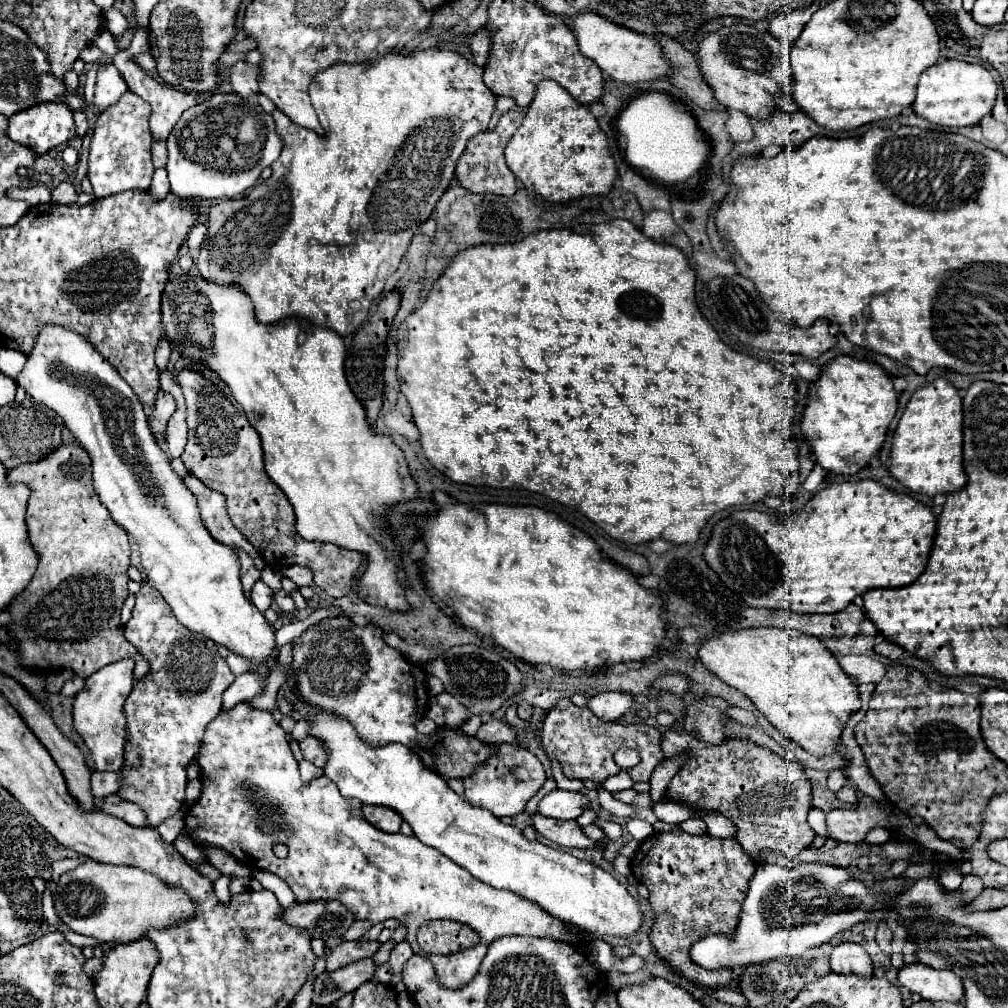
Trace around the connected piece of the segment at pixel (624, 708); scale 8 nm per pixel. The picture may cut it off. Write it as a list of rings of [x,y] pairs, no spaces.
[[[601,692],[587,700],[587,708],[595,716],[607,722],[623,718],[623,714],[629,712],[633,704],[635,700],[631,698],[631,694],[623,694],[623,692]]]

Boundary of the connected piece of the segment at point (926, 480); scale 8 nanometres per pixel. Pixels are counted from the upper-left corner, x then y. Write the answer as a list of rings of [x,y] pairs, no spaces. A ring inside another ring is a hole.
[[[945,378],[919,388],[895,430],[889,472],[915,494],[951,494],[967,484],[963,466],[963,402],[959,390]]]

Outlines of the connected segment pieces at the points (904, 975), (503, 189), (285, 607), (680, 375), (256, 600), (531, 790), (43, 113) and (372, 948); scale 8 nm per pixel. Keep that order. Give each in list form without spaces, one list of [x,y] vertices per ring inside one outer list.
[[[917,962],[901,968],[899,982],[911,992],[921,994],[921,998],[925,1000],[947,1000],[947,1002],[963,1000],[961,980],[953,972],[927,968],[927,964]]]
[[[523,110],[505,112],[493,130],[479,132],[479,136],[471,138],[471,144],[467,144],[467,152],[459,158],[459,164],[455,168],[455,178],[463,188],[467,188],[473,194],[497,194],[497,196],[513,196],[517,192],[517,180],[505,164],[503,150],[511,140],[511,136],[515,134],[515,130],[521,126],[523,116],[525,116]]]
[[[283,590],[275,594],[275,604],[277,604],[277,608],[279,608],[281,612],[293,612],[293,610],[295,610],[293,598],[291,598],[289,594],[285,594]]]
[[[615,219],[615,220],[612,220],[612,221],[609,221],[609,222],[605,222],[605,223],[603,223],[603,224],[597,224],[597,225],[591,225],[591,226],[590,226],[590,227],[589,227],[589,228],[588,228],[588,229],[587,229],[587,230],[584,230],[584,229],[583,229],[583,231],[582,231],[582,228],[583,228],[583,227],[580,227],[580,228],[576,228],[576,227],[573,227],[573,228],[564,228],[564,229],[569,229],[569,230],[543,230],[543,232],[535,232],[535,234],[529,234],[529,236],[527,236],[527,238],[523,238],[523,240],[521,240],[521,242],[515,242],[515,244],[481,244],[481,246],[473,246],[473,248],[469,248],[469,250],[465,250],[465,252],[461,252],[461,254],[459,254],[459,256],[455,256],[455,260],[453,260],[453,262],[451,262],[451,264],[449,264],[449,266],[447,266],[447,270],[445,270],[445,272],[443,272],[443,276],[441,276],[441,278],[439,278],[439,280],[437,280],[437,282],[435,282],[435,286],[433,286],[433,290],[431,290],[431,292],[429,292],[429,296],[427,296],[427,300],[425,300],[425,302],[423,302],[423,304],[421,304],[421,306],[419,306],[419,308],[417,308],[417,310],[413,310],[413,312],[411,312],[411,314],[409,314],[409,316],[407,316],[407,320],[405,320],[405,322],[403,322],[403,324],[401,324],[401,328],[399,328],[399,334],[397,334],[397,346],[399,346],[399,380],[401,380],[401,392],[403,392],[403,394],[405,394],[405,398],[407,398],[407,400],[409,400],[409,404],[411,404],[411,408],[413,408],[413,420],[415,420],[415,426],[417,426],[417,428],[419,428],[419,432],[421,432],[421,446],[423,446],[423,452],[425,452],[425,456],[427,456],[427,460],[429,460],[429,462],[431,462],[431,464],[433,464],[433,466],[435,466],[435,468],[437,468],[437,470],[439,470],[439,472],[443,472],[443,474],[445,474],[445,476],[447,476],[447,478],[451,478],[451,480],[453,480],[453,482],[459,482],[459,484],[471,484],[471,486],[491,486],[491,488],[513,488],[513,486],[523,486],[523,488],[525,488],[525,490],[529,490],[529,492],[537,492],[537,494],[543,494],[543,496],[547,496],[547,498],[551,498],[551,500],[557,500],[557,502],[559,502],[559,504],[565,504],[565,506],[571,506],[571,508],[575,508],[575,510],[579,510],[579,512],[581,512],[581,514],[585,514],[585,516],[587,516],[587,518],[589,518],[589,520],[591,520],[591,522],[595,522],[595,524],[597,524],[597,526],[599,526],[599,528],[601,528],[601,530],[603,530],[603,532],[605,532],[605,534],[609,534],[609,536],[611,536],[611,538],[617,538],[617,540],[621,540],[621,542],[627,542],[627,544],[643,544],[643,542],[651,542],[651,540],[657,540],[657,538],[663,538],[663,540],[667,540],[667,542],[673,542],[673,544],[689,544],[689,542],[697,542],[697,540],[699,540],[699,536],[701,536],[701,530],[703,530],[703,526],[705,526],[705,524],[707,524],[707,520],[709,520],[709,518],[711,518],[711,516],[713,516],[713,514],[715,514],[715,512],[721,512],[721,510],[725,510],[725,508],[731,508],[731,506],[749,506],[749,504],[755,504],[755,502],[761,502],[761,500],[763,500],[763,498],[765,498],[765,496],[779,496],[779,498],[783,498],[783,500],[785,500],[785,502],[791,502],[791,500],[795,500],[795,498],[797,498],[797,494],[799,494],[799,486],[801,486],[801,480],[799,480],[799,460],[798,460],[798,450],[799,450],[799,446],[798,446],[798,445],[797,445],[797,442],[796,442],[796,441],[795,441],[795,440],[796,440],[796,438],[795,438],[795,435],[794,435],[794,433],[793,433],[793,430],[791,430],[791,422],[793,422],[793,418],[795,418],[795,400],[793,400],[793,396],[795,396],[795,392],[797,392],[797,388],[795,388],[795,384],[791,384],[791,382],[789,382],[789,378],[787,378],[787,376],[785,376],[785,374],[781,374],[781,372],[779,372],[779,370],[775,370],[775,368],[773,368],[773,366],[771,366],[771,364],[767,364],[767,362],[759,362],[759,360],[755,360],[755,358],[751,358],[751,356],[747,356],[747,354],[741,354],[741,352],[733,352],[733,350],[731,350],[731,348],[729,348],[729,346],[725,346],[725,344],[723,344],[723,342],[721,342],[721,338],[719,338],[719,336],[717,336],[717,332],[715,332],[715,328],[713,328],[713,326],[711,326],[711,324],[709,324],[709,322],[707,322],[707,320],[705,320],[705,318],[703,318],[703,314],[701,314],[701,312],[699,312],[699,308],[697,308],[697,302],[695,302],[695,280],[697,280],[697,274],[695,274],[695,270],[693,270],[693,268],[691,268],[691,266],[689,266],[689,260],[687,260],[687,256],[685,256],[685,254],[683,254],[683,252],[681,252],[681,250],[679,250],[679,248],[675,248],[675,246],[671,246],[671,244],[659,244],[659,242],[655,242],[655,240],[651,240],[651,238],[647,238],[647,236],[645,236],[645,234],[643,234],[643,232],[641,232],[641,230],[639,230],[639,228],[635,228],[635,226],[633,226],[633,224],[631,224],[631,222],[629,222],[629,221],[628,221],[628,220],[624,220],[624,219]]]
[[[261,580],[255,582],[255,586],[251,588],[251,594],[249,596],[251,596],[251,602],[257,606],[259,612],[265,612],[271,606],[271,602],[273,602],[271,588],[265,582],[261,582]]]
[[[501,744],[499,754],[495,758],[491,758],[487,764],[479,766],[473,776],[463,780],[463,784],[465,784],[465,800],[469,804],[487,808],[497,818],[517,816],[517,814],[525,812],[527,802],[537,794],[537,790],[543,786],[545,778],[547,776],[545,776],[543,764],[539,762],[539,758],[533,752]]]
[[[45,102],[13,114],[7,136],[31,148],[37,156],[43,156],[47,150],[77,138],[77,126],[73,112],[63,102]]]
[[[341,942],[337,944],[325,960],[325,970],[333,972],[351,962],[371,958],[379,948],[379,942]]]

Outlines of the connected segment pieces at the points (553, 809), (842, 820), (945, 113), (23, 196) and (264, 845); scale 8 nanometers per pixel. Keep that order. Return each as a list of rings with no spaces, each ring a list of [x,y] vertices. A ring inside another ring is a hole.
[[[555,788],[539,802],[539,814],[555,820],[577,820],[591,802],[583,792],[567,792]]]
[[[863,796],[855,810],[831,810],[827,814],[829,836],[839,842],[863,842],[871,828],[891,828],[889,816],[883,812],[877,800]]]
[[[941,60],[937,66],[921,74],[913,110],[917,116],[937,126],[963,128],[963,126],[975,126],[987,114],[991,114],[995,100],[997,100],[997,82],[985,66],[961,60]]]
[[[31,186],[31,188],[23,188],[23,190],[11,188],[11,192],[7,192],[7,196],[11,196],[13,200],[27,200],[31,206],[51,202],[51,192],[45,186]]]
[[[245,702],[237,704],[233,710],[229,712],[221,712],[209,726],[207,726],[207,732],[203,736],[203,748],[197,756],[197,762],[201,764],[201,770],[203,770],[203,776],[207,776],[209,780],[201,780],[203,782],[203,792],[201,792],[201,798],[197,802],[191,804],[189,808],[189,816],[185,816],[185,832],[191,836],[191,840],[197,844],[197,846],[215,846],[215,848],[223,848],[227,850],[233,858],[237,858],[239,862],[243,862],[245,866],[257,866],[261,870],[267,870],[267,872],[273,872],[277,876],[281,876],[293,890],[297,902],[313,902],[313,900],[339,900],[343,902],[349,910],[355,912],[357,920],[369,920],[373,924],[379,924],[379,922],[385,922],[387,918],[395,918],[399,920],[403,926],[407,926],[407,934],[409,930],[417,930],[425,920],[455,920],[455,922],[463,922],[467,926],[471,926],[477,934],[479,934],[479,944],[477,946],[471,946],[467,950],[461,950],[461,952],[455,952],[455,954],[449,955],[426,955],[423,954],[433,962],[435,970],[437,970],[437,978],[441,980],[443,986],[447,988],[459,988],[459,986],[465,986],[471,976],[477,974],[479,970],[479,964],[483,960],[483,956],[487,954],[487,946],[497,940],[497,938],[503,938],[503,936],[537,936],[537,938],[553,938],[553,940],[559,940],[559,942],[569,942],[573,944],[575,940],[569,936],[567,932],[567,926],[565,922],[561,922],[559,918],[553,918],[549,912],[545,912],[543,908],[539,908],[535,902],[529,902],[509,890],[497,890],[497,888],[491,888],[487,884],[483,884],[481,880],[475,880],[465,868],[459,868],[453,860],[449,860],[447,856],[443,856],[439,850],[423,844],[417,836],[405,836],[401,832],[395,832],[395,834],[387,834],[383,830],[377,830],[375,826],[367,824],[367,820],[363,820],[363,804],[355,798],[343,798],[339,794],[339,788],[335,788],[335,784],[331,780],[327,780],[327,776],[323,775],[319,778],[313,778],[309,784],[303,784],[301,776],[299,776],[299,768],[297,768],[297,762],[291,754],[291,748],[289,748],[289,742],[287,742],[287,736],[283,732],[283,728],[275,722],[275,718],[271,716],[271,712],[265,712],[265,710],[255,710],[251,706],[247,706]],[[275,842],[283,842],[287,848],[289,848],[289,854],[287,858],[279,860],[275,854],[273,854],[273,844]]]

